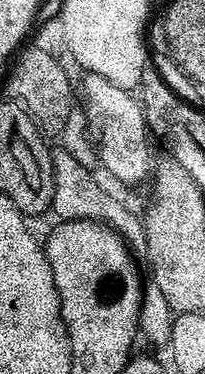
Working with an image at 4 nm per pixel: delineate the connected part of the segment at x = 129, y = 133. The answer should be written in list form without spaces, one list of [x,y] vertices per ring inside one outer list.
[[[94,72],[84,76],[83,111],[88,118],[88,131],[94,141],[99,163],[116,180],[124,184],[140,184],[149,179],[154,168],[152,152],[148,149],[150,139],[144,106],[131,91],[114,86],[106,78]]]

